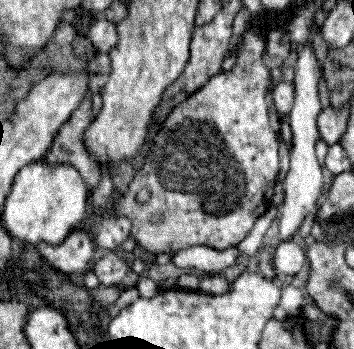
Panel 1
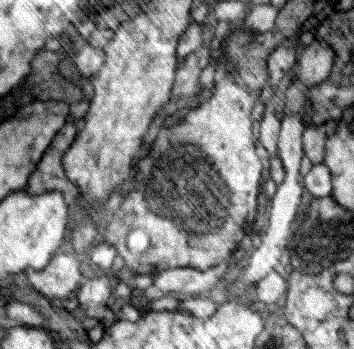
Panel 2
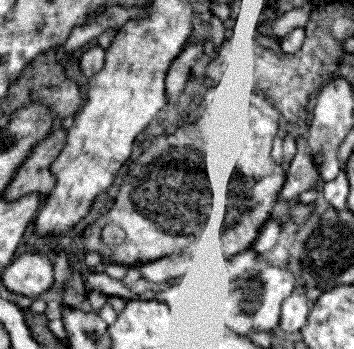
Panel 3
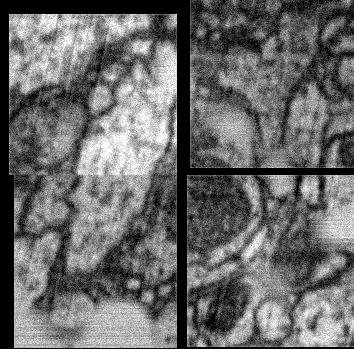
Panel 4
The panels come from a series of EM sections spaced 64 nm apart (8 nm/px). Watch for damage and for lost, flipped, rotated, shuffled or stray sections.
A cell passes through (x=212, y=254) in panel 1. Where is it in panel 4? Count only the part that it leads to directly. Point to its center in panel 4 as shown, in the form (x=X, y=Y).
(x=195, y=277)

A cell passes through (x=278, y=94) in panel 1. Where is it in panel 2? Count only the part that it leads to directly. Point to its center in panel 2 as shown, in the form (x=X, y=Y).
(x=270, y=126)

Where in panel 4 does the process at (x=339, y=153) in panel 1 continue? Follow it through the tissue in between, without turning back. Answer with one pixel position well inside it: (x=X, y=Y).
(x=310, y=187)

